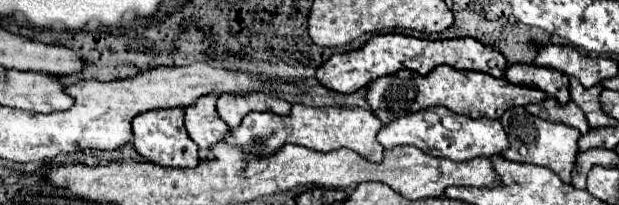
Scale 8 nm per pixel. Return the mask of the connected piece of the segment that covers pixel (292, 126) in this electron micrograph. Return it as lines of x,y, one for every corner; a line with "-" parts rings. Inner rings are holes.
293,104
289,116
279,116
273,112
251,112
243,118
241,126
231,130
225,136
225,142
239,144
245,152
255,156
271,154
283,144
299,144
317,152
331,152
337,148
349,148
361,154
371,162
383,160
383,146
377,142
377,132
381,128
381,120
365,110
365,108
351,108
351,106
335,106
335,108
311,108
305,104

